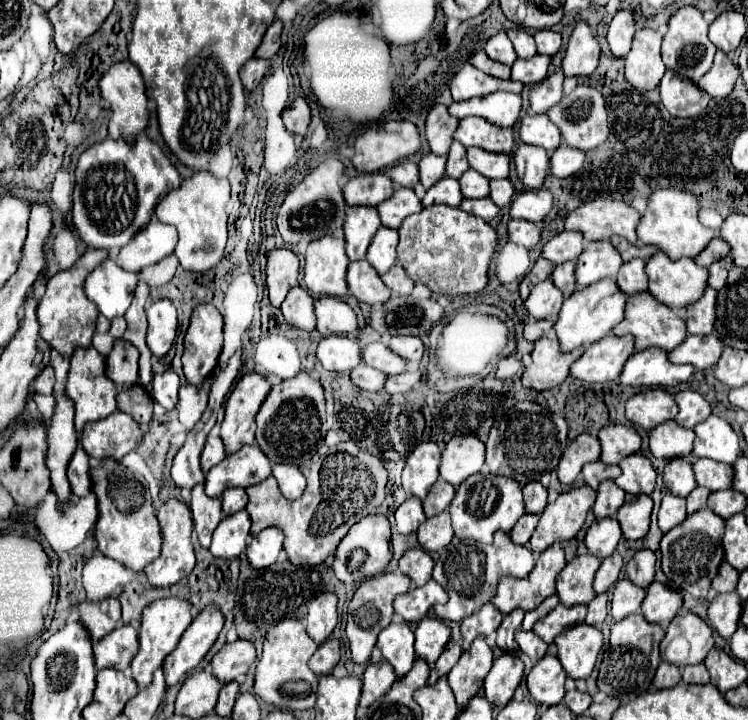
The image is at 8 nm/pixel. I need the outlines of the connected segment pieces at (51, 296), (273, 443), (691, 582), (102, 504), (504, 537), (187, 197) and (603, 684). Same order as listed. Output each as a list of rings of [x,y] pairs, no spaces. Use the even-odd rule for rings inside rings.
[[[90,249],[70,269],[56,273],[46,283],[46,295],[42,297],[42,301],[38,305],[38,321],[40,321],[40,327],[42,327],[40,335],[52,345],[54,351],[58,351],[64,357],[74,353],[76,339],[78,339],[78,345],[90,347],[92,333],[96,329],[98,307],[90,299],[86,299],[86,295],[84,295],[84,279],[88,277],[88,273],[92,273],[92,269],[96,269],[104,259],[108,259],[108,255],[110,255],[108,251]],[[70,317],[76,317],[76,319],[68,321]]]
[[[302,371],[296,377],[274,385],[256,415],[256,425],[256,443],[272,463],[306,463],[316,453],[318,443],[328,433],[324,389],[320,381]]]
[[[704,507],[688,515],[684,523],[680,523],[676,529],[668,531],[662,537],[660,541],[662,571],[676,589],[682,589],[698,599],[706,599],[710,583],[716,577],[720,563],[724,561],[722,535],[724,535],[724,519]]]
[[[104,459],[100,467],[90,469],[92,493],[98,501],[96,543],[104,557],[116,559],[134,571],[144,571],[160,555],[162,535],[154,515],[152,499],[148,493],[148,481],[142,475],[130,473],[114,459]]]
[[[498,531],[494,535],[492,545],[476,543],[470,539],[452,539],[438,555],[436,567],[434,567],[434,581],[438,581],[444,591],[450,595],[450,601],[446,605],[436,605],[434,611],[444,621],[462,621],[464,617],[476,613],[482,605],[490,603],[490,599],[496,593],[498,579],[504,575],[510,577],[528,577],[528,573],[534,567],[532,551],[524,545],[512,543],[510,535],[504,531]]]
[[[198,171],[192,177],[184,179],[178,191],[170,191],[156,205],[156,217],[162,223],[174,225],[178,229],[180,241],[174,249],[174,255],[180,259],[180,265],[186,271],[206,271],[220,263],[228,237],[228,229],[226,229],[228,201],[230,201],[228,179],[216,179],[208,171]]]
[[[640,613],[624,617],[622,621],[612,625],[608,649],[602,653],[602,663],[598,669],[598,687],[610,697],[618,697],[622,703],[636,699],[646,693],[652,685],[652,677],[660,663],[660,641],[664,637],[664,629],[660,625],[646,623]]]

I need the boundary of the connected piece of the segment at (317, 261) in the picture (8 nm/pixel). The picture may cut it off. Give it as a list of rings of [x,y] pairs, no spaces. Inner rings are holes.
[[[324,235],[324,239],[312,241],[304,253],[304,283],[312,295],[344,297],[348,295],[346,267],[348,267],[348,255],[344,251],[344,237]]]

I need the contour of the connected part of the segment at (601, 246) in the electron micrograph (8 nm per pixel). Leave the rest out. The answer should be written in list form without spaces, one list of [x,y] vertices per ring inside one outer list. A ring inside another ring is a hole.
[[[610,241],[586,243],[584,253],[576,259],[576,283],[586,287],[600,279],[614,279],[622,263],[624,261],[620,253],[612,247]]]

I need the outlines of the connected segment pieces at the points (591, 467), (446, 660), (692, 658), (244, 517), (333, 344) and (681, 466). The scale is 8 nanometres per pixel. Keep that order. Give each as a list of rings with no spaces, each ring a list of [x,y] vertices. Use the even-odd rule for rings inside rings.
[[[596,461],[596,463],[588,463],[582,467],[582,477],[584,477],[584,483],[590,485],[592,489],[598,489],[598,485],[606,479],[616,479],[620,477],[620,467],[612,467],[612,465],[606,465],[602,461]]]
[[[448,645],[444,649],[444,653],[440,655],[440,659],[434,663],[432,671],[430,671],[430,679],[428,679],[428,685],[434,685],[440,677],[448,675],[448,671],[456,665],[456,661],[460,659],[462,655],[462,647],[460,645]]]
[[[690,611],[674,617],[670,627],[666,629],[662,649],[676,637],[684,637],[690,643],[690,651],[688,651],[688,659],[686,659],[688,665],[702,663],[704,657],[708,655],[708,651],[714,647],[712,629],[698,615],[694,615]]]
[[[238,511],[232,515],[226,515],[212,537],[210,553],[220,559],[234,559],[238,557],[250,539],[250,515],[248,511]]]
[[[328,335],[318,343],[316,357],[328,371],[352,371],[362,363],[362,349],[352,337]]]
[[[672,459],[664,467],[664,485],[672,495],[686,497],[694,487],[694,471],[688,459]]]

